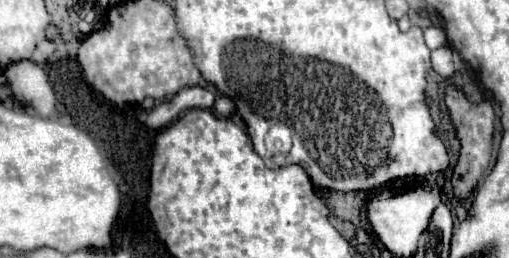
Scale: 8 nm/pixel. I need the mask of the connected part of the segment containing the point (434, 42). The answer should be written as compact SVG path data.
M431 26L429 30L425 30L425 40L427 40L427 46L429 48L439 48L439 46L445 44L445 34Z

